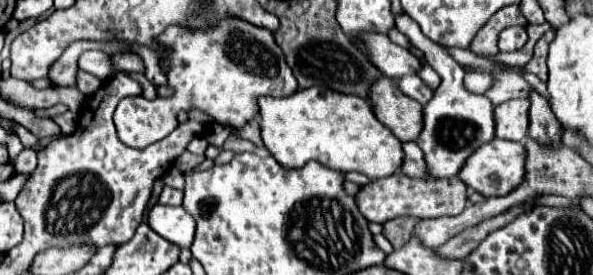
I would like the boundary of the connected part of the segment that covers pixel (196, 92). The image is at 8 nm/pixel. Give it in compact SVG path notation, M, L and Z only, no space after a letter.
M223 17L209 29L167 27L155 39L161 59L169 61L167 87L173 89L169 97L145 99L125 97L117 105L117 135L129 147L147 147L167 137L177 125L179 111L199 109L225 127L243 127L259 111L257 97L287 97L297 91L297 81L285 63L283 51L273 39L273 33L251 25L239 17Z

